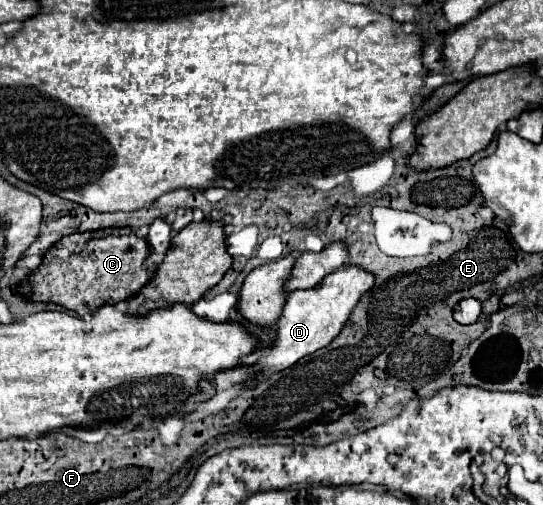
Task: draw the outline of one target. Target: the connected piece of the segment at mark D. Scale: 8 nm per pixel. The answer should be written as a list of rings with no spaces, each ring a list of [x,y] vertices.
[[[342,266],[340,270],[328,274],[318,286],[290,292],[286,308],[278,320],[278,336],[272,352],[254,364],[258,368],[258,374],[272,374],[290,368],[302,356],[328,346],[342,332],[342,326],[346,318],[350,318],[352,308],[358,304],[358,298],[362,298],[362,294],[366,294],[370,286],[374,286],[374,274],[362,270],[360,266]]]

